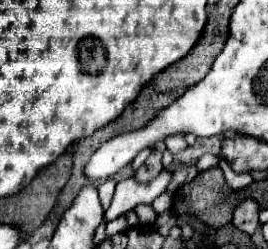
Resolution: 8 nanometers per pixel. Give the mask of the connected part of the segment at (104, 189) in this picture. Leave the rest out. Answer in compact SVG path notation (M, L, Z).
M109 179L109 181L101 183L97 191L99 191L101 205L103 205L103 207L109 207L109 203L111 203L111 199L113 199L113 191L115 191L115 181L113 181L113 179Z

